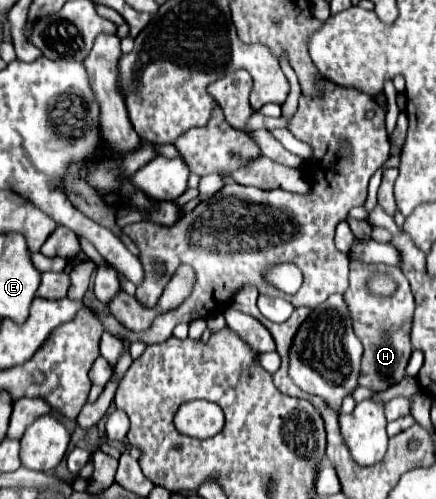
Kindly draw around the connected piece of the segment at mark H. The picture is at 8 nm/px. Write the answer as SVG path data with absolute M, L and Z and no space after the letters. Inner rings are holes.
M351 258L349 266L351 266L351 286L345 292L345 304L349 308L355 336L361 340L365 348L361 358L361 370L359 370L359 386L381 392L399 384L405 378L405 368L413 354L413 346L411 346L411 322L413 322L413 308L415 308L413 294L401 268L387 266L387 264L367 264L355 258ZM377 268L383 268L383 272L389 272L397 278L397 284L399 284L397 296L373 298L365 290L365 280L369 278L369 274L377 272Z

